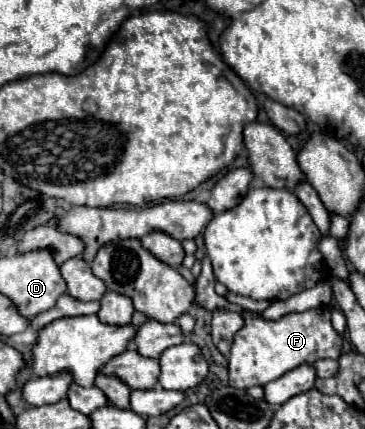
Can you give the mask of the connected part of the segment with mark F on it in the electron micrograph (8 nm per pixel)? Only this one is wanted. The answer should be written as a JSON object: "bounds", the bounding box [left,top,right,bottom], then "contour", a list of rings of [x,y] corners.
{"bounds":[229,307,343,389],"contour":[[[329,307],[307,309],[301,313],[287,313],[281,319],[263,319],[259,313],[245,311],[245,325],[235,333],[229,355],[229,385],[247,389],[265,385],[283,373],[317,359],[337,359],[341,355],[343,337],[333,329]]]}

